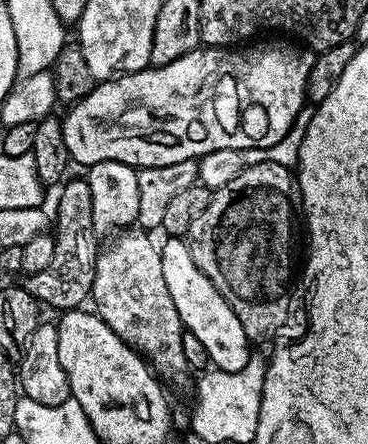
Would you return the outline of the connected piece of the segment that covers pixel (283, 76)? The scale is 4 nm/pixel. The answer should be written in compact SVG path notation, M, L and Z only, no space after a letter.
M202 46L200 49L179 57L179 61L171 61L171 65L162 67L148 66L144 71L136 71L130 75L118 75L116 79L107 79L98 82L91 93L87 93L85 99L68 108L69 111L61 119L63 129L63 141L69 150L70 160L74 164L82 163L85 169L94 167L103 161L119 161L128 167L162 167L163 165L175 165L179 161L188 159L196 160L202 155L218 151L219 149L235 149L242 153L253 151L256 147L268 149L274 147L290 129L293 128L294 119L302 114L301 106L306 106L305 82L309 76L309 70L313 67L314 52L309 49L302 50L301 59L289 47L257 47L254 51L241 51L245 49L226 49L223 47Z

